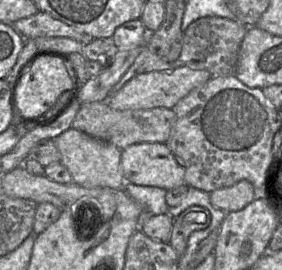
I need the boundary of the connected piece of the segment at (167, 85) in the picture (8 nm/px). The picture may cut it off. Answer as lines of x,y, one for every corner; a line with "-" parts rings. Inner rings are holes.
178,66
169,70
142,73
129,80
116,94
110,95
108,105
117,110
137,110
165,107
172,109
191,90
205,84
213,75
207,70

